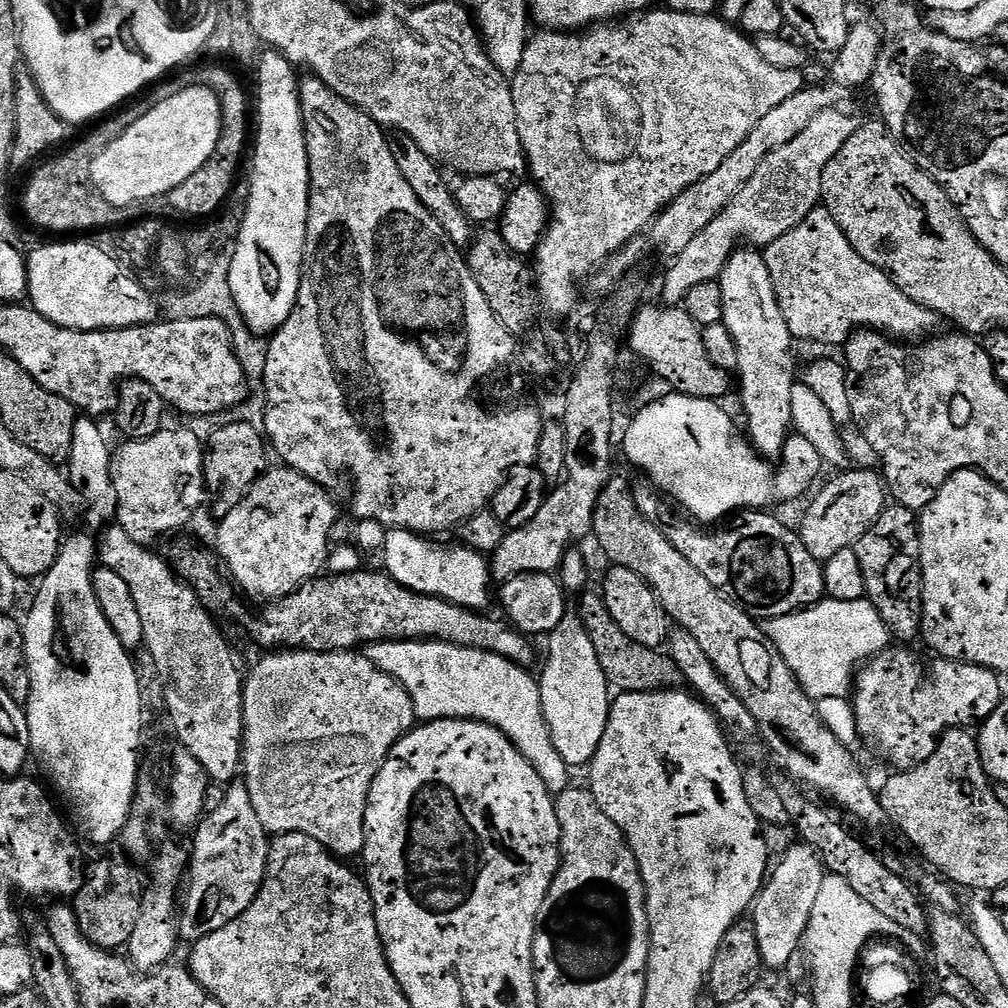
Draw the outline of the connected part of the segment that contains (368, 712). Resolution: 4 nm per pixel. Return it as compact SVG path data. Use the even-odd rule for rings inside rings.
M272 650L253 666L247 669L246 680L249 685L260 684L256 692L249 691L244 698L244 738L242 741L242 782L250 790L250 802L254 802L254 811L270 834L281 832L301 832L326 846L329 852L340 858L359 857L364 850L364 819L368 795L374 778L390 754L393 746L406 733L417 727L418 721L414 704L408 691L390 674L378 670L367 655L356 650L342 652L301 652L299 650Z

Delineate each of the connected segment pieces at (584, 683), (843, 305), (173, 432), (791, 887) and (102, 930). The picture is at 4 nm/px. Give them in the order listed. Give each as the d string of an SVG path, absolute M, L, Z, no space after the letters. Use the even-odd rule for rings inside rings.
M572 614L562 622L558 622L558 626L551 632L550 641L552 645L548 648L548 661L544 664L544 673L539 673L540 693L542 694L542 714L546 718L546 726L550 730L550 734L554 738L554 750L558 750L558 754L562 754L562 762L568 764L569 769L576 770L583 766L591 765L594 754L598 750L598 746L602 742L602 734L606 734L606 722L608 721L608 710L610 707L610 685L606 674L602 674L602 665L598 663L598 658L594 654L594 646L590 642L590 634L586 634L586 626L582 626L579 615Z
M823 206L816 207L805 220L794 226L794 230L782 234L782 238L763 249L762 255L774 282L774 294L778 298L782 318L786 318L786 326L797 341L813 340L816 344L843 346L848 337L861 328L887 330L896 338L924 338L935 333L939 329L936 327L941 327L940 317L906 298L906 294L894 286L885 272L870 266L870 262L866 262L866 258L862 258L862 254L850 246L838 222L834 222L828 209Z
M171 426L145 440L125 439L123 443L112 454L112 481L118 498L116 520L134 542L152 546L159 536L186 527L203 506L205 445L198 433Z
M796 842L777 864L775 861L750 909L750 923L756 930L760 962L765 969L786 967L792 955L801 951L804 931L810 922L810 910L814 910L814 901L818 899L818 889L825 875L820 855L803 842Z
M104 860L92 868L92 877L85 879L74 897L76 921L82 934L89 942L99 948L109 950L123 949L134 934L138 914L142 910L142 898L146 887L140 872L131 863L111 864Z

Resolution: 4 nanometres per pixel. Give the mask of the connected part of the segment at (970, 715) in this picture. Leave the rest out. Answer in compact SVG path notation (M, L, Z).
M889 646L872 657L870 662L865 663L862 671L855 677L854 695L851 697L860 740L876 748L877 754L886 763L893 764L893 769L896 770L917 768L924 764L926 758L934 754L936 743L945 732L952 728L968 730L979 725L987 720L984 712L994 714L994 710L1000 704L996 701L996 684L1001 681L1001 677L991 668L980 672L982 666L977 664L943 658L933 659L933 664L927 668L914 653L907 652L904 648L907 647Z

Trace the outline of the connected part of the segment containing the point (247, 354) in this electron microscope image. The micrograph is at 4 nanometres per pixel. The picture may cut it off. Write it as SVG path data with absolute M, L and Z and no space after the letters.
M222 254L199 277L200 280L193 288L188 288L185 292L172 292L165 300L162 300L162 312L167 319L185 320L186 318L218 318L226 322L230 330L232 339L232 349L242 366L245 376L249 381L263 381L266 374L266 354L268 353L268 340L263 335L251 332L248 323L242 318L238 310L238 302L234 302L234 294L230 294L230 262L231 255Z

